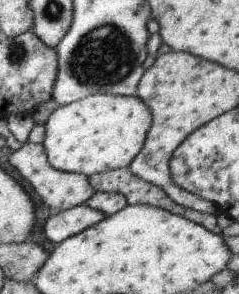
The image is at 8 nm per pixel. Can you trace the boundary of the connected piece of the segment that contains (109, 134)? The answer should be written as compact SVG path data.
M95 94L66 106L60 105L52 111L44 124L44 140L40 144L51 167L65 173L80 173L88 178L96 173L128 167L142 148L150 125L150 110L136 96Z

